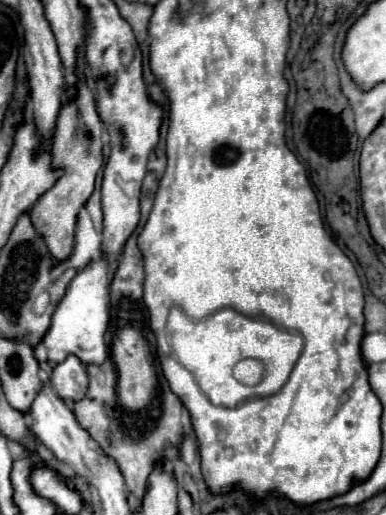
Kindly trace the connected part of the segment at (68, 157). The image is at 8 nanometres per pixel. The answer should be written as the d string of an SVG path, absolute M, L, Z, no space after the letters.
M83 83L83 87L79 87L79 99L75 99L75 103L63 105L57 119L57 129L51 147L51 167L61 169L63 173L55 181L55 185L49 191L45 191L29 211L35 231L43 237L51 253L51 259L55 263L67 261L73 253L73 233L75 233L77 213L93 193L97 171L103 165L101 151L103 151L103 123L97 113L95 95L87 87L87 83Z

